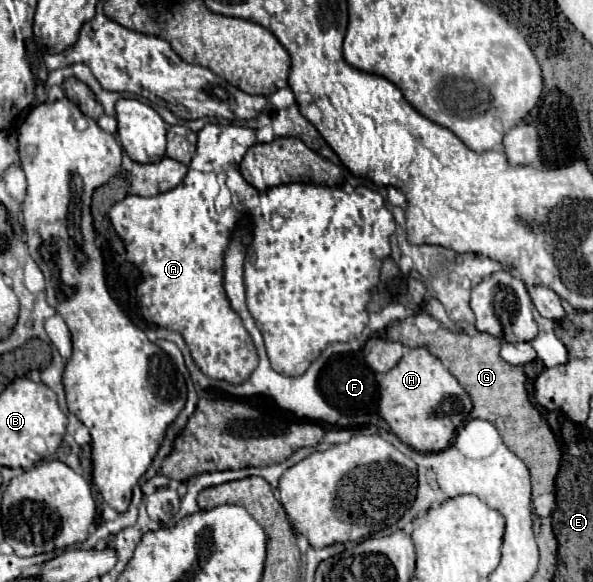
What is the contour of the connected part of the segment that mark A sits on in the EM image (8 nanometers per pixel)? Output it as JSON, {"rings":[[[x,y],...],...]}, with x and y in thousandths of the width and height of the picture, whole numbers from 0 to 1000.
{"rings":[[[369,211],[346,215],[336,225],[332,259],[319,280],[319,294],[305,318],[258,338],[214,335],[207,345],[194,349],[184,363],[187,387],[211,418],[214,445],[228,452],[228,459],[238,466],[241,476],[241,483],[234,483],[231,490],[231,514],[241,545],[255,557],[302,569],[315,596],[322,600],[329,627],[349,648],[366,655],[390,655],[393,662],[417,655],[417,648],[427,641],[433,627],[433,610],[430,596],[423,593],[420,572],[410,565],[410,555],[403,552],[403,538],[390,531],[390,521],[383,517],[376,497],[376,442],[390,400],[400,387],[400,369],[366,369],[363,340],[368,328],[364,320],[356,320],[354,306],[356,296],[383,297],[400,290],[417,256],[433,246],[430,229],[433,229],[430,222],[403,215],[369,215]]]}

